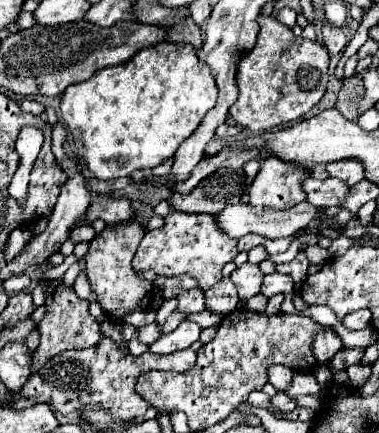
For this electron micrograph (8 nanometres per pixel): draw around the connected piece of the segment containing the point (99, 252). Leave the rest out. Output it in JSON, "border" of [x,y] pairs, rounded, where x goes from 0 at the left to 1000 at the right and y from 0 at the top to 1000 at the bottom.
{"border":[[[340,513],[335,522],[314,527],[272,527],[251,554],[235,564],[235,577],[224,587],[224,614],[235,614],[235,651],[240,670],[256,679],[256,697],[266,711],[319,739],[330,725],[356,721],[361,711],[377,716],[393,707],[388,684],[404,674],[404,656],[367,642],[367,633],[346,619],[346,600],[356,591],[356,577],[377,550],[377,527],[367,513]]]}

